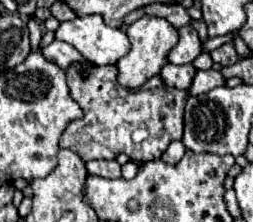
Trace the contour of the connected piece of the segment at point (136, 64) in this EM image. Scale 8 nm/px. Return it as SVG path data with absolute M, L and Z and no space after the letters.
M140 17L138 21L134 21L128 31L126 31L128 39L130 39L130 51L118 59L116 67L118 67L118 83L122 87L128 89L138 89L142 87L150 77L158 75L160 69L168 63L168 51L178 43L178 31L160 17Z

